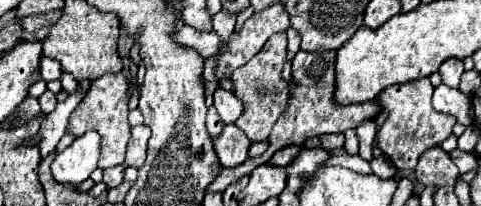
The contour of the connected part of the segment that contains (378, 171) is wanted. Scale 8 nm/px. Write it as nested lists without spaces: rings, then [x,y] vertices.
[[[384,155],[373,158],[370,162],[373,173],[380,178],[391,178],[397,173],[397,168]]]

